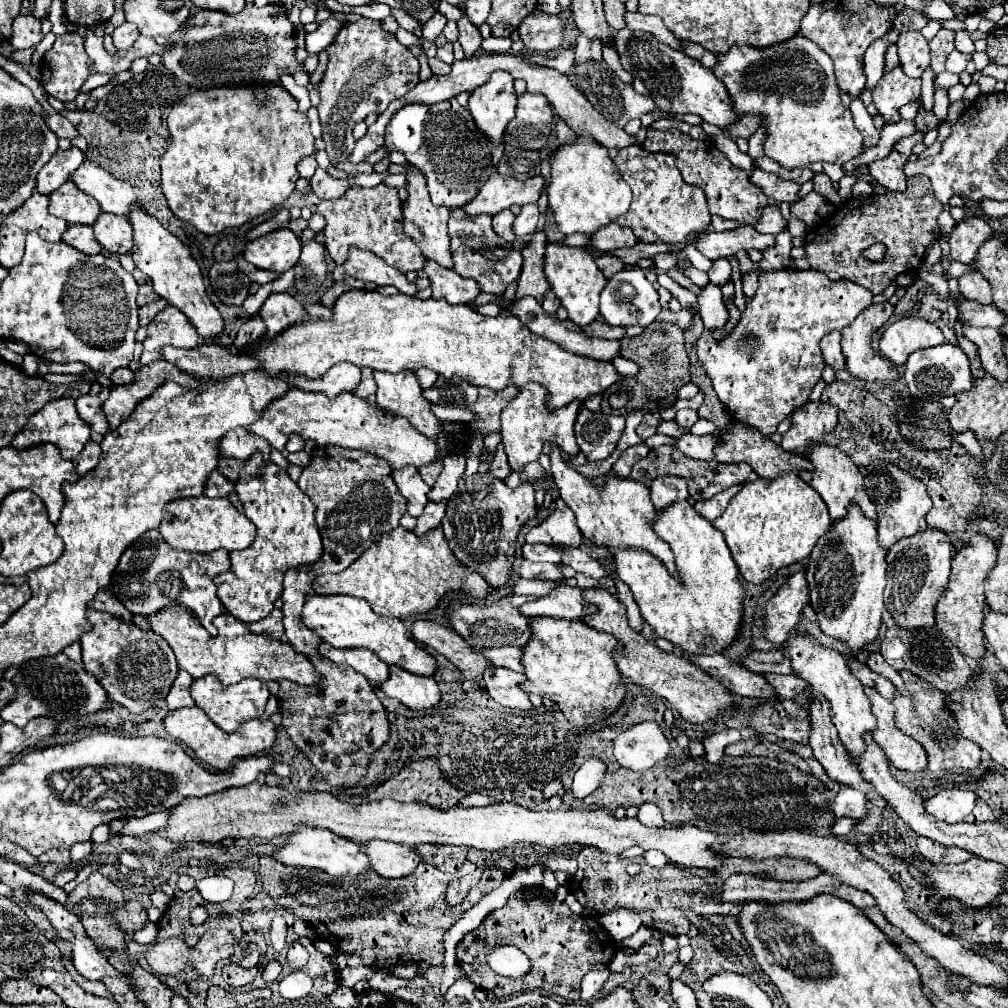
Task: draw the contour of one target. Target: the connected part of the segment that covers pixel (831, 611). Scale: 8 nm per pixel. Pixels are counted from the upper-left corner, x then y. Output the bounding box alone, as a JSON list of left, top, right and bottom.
[807,504,885,656]

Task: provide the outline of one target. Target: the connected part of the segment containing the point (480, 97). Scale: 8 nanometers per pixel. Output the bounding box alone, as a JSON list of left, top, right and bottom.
[469,72,517,146]

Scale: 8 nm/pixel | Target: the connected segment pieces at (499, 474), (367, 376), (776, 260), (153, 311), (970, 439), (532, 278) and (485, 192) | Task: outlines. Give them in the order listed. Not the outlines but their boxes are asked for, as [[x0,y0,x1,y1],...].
[[489,444,511,478],[355,368,377,398],[759,230,793,270],[139,300,167,326],[953,430,983,462],[517,232,549,302],[463,174,545,216]]

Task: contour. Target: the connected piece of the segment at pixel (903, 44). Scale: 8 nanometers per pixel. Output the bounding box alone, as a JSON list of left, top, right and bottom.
[897,30,929,78]

